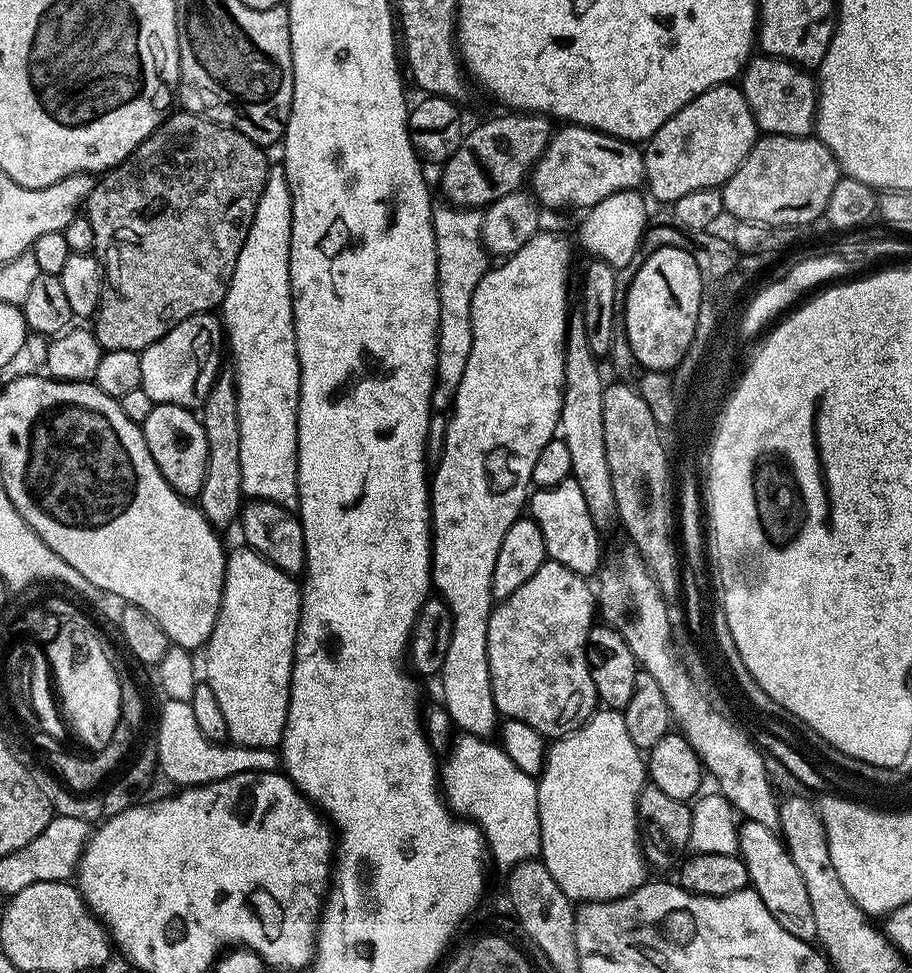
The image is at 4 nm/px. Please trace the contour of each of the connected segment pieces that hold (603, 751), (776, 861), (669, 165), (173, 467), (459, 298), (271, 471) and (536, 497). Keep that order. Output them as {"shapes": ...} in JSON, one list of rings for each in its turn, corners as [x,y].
{"shapes":[[[[597,710],[592,717],[581,727],[576,728],[567,736],[557,739],[556,744],[547,749],[544,758],[544,770],[538,777],[536,789],[538,790],[538,818],[540,819],[540,855],[539,859],[544,861],[546,870],[558,882],[558,890],[566,894],[566,898],[573,902],[606,902],[607,900],[617,900],[623,896],[629,896],[636,888],[641,888],[646,882],[644,868],[646,861],[640,847],[640,811],[636,809],[636,799],[640,796],[642,787],[642,769],[646,760],[641,749],[630,742],[630,734],[626,731],[623,711],[620,710]]],[[[744,820],[739,825],[739,832],[738,855],[744,861],[751,887],[762,898],[762,902],[766,902],[766,910],[778,918],[778,926],[782,926],[782,930],[790,930],[790,934],[803,940],[815,941],[814,909],[810,907],[810,897],[806,894],[802,874],[798,874],[798,866],[794,866],[783,839],[773,829],[753,820]]],[[[735,83],[719,84],[698,94],[646,141],[646,147],[643,149],[644,178],[646,188],[652,191],[651,199],[673,202],[692,191],[702,191],[704,188],[719,189],[736,173],[740,163],[756,145],[757,139],[756,120],[752,117],[746,98]]],[[[157,404],[150,410],[150,418],[143,424],[146,446],[166,482],[179,496],[199,497],[206,478],[206,430],[193,409],[177,404]]],[[[440,206],[432,209],[432,225],[436,239],[436,289],[440,303],[440,325],[436,339],[436,385],[432,387],[432,407],[444,410],[451,405],[458,382],[466,371],[470,346],[474,342],[470,306],[478,282],[490,267],[490,253],[482,242],[482,215],[475,208]]],[[[272,166],[222,305],[222,328],[236,363],[238,434],[245,483],[298,486],[300,363],[292,321],[291,237],[292,191],[283,167]]],[[[569,478],[558,482],[558,486],[533,491],[530,496],[530,516],[542,530],[547,559],[558,562],[585,578],[595,577],[599,573],[602,567],[602,532],[591,520],[586,497],[576,480]]]]}

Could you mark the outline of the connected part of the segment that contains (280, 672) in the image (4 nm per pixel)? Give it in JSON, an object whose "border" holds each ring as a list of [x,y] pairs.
{"border":[[[249,548],[232,551],[227,555],[227,568],[224,575],[223,594],[220,599],[220,613],[212,636],[203,649],[202,676],[214,690],[218,706],[226,717],[228,740],[243,748],[279,749],[284,731],[286,716],[290,706],[290,682],[292,664],[296,649],[296,636],[300,632],[300,593],[297,581],[279,571],[272,564],[261,559]]]}

